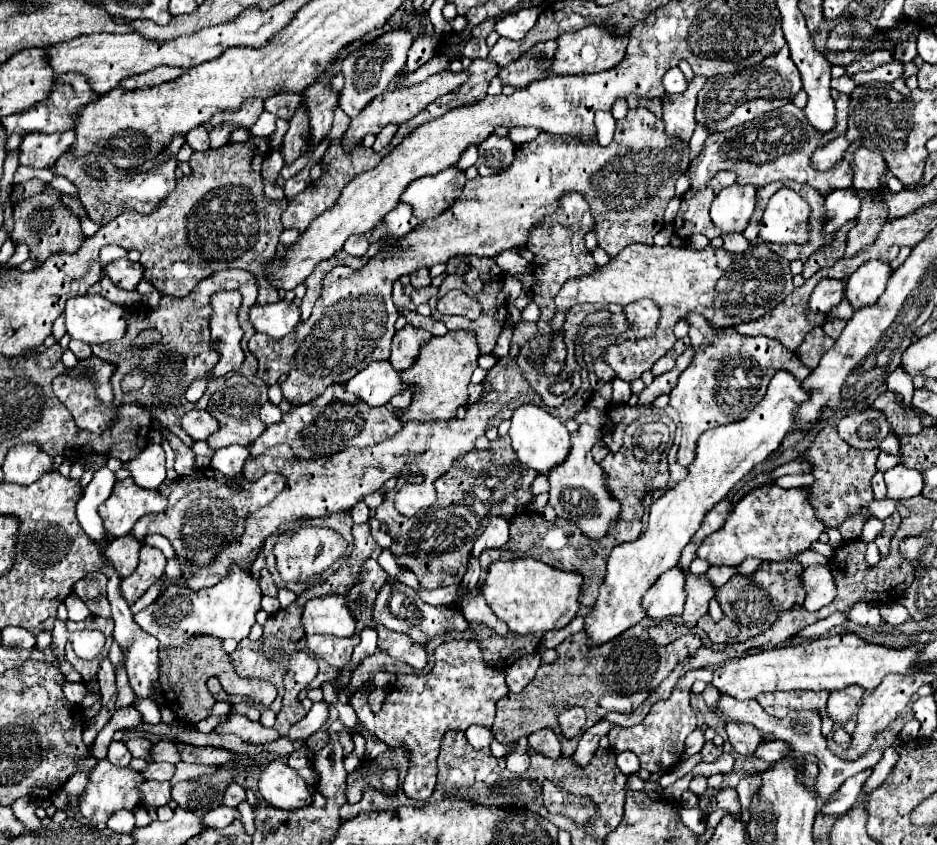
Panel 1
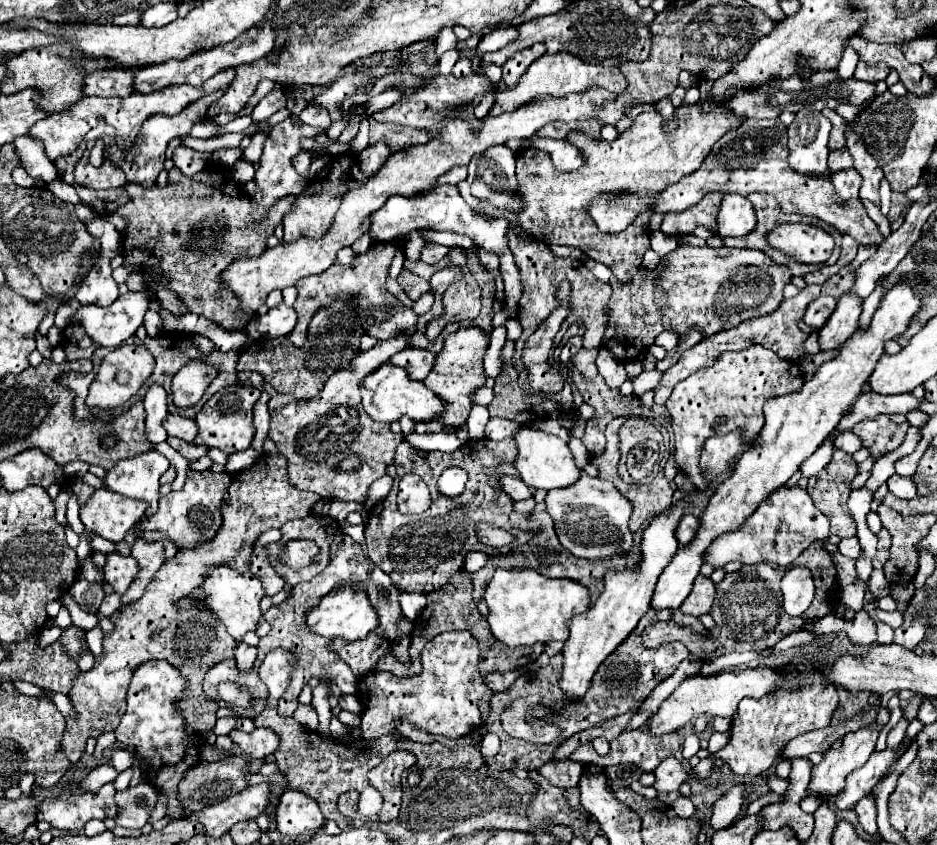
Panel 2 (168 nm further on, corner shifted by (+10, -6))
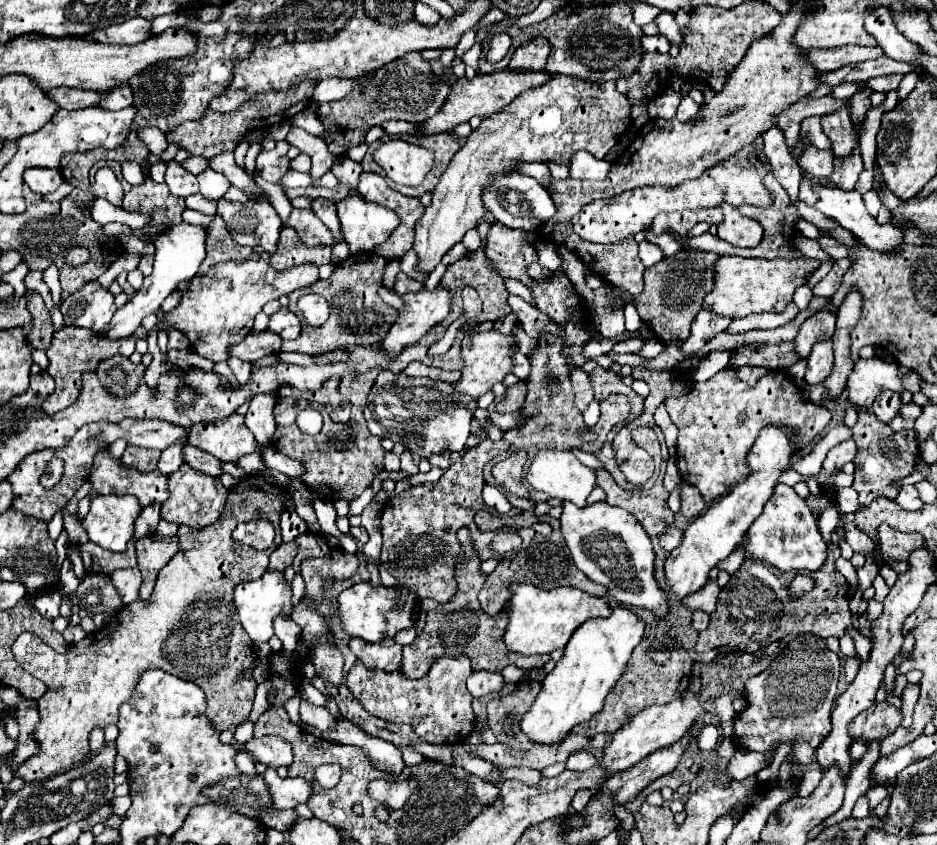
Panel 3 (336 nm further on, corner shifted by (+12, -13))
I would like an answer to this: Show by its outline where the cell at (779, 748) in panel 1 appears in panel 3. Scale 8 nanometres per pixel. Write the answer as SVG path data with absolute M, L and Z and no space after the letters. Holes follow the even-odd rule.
M872 703L868 711L862 711L856 719L852 719L852 723L848 725L848 733L852 735L852 739L882 739L896 731L900 721L900 709L892 707L890 703Z

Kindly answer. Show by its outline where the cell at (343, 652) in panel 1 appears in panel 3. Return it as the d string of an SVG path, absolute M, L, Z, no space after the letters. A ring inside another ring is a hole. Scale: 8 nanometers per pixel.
M350 639L348 647L368 669L394 671L400 667L402 645L394 643L392 639L384 639L380 643L364 643L360 639Z

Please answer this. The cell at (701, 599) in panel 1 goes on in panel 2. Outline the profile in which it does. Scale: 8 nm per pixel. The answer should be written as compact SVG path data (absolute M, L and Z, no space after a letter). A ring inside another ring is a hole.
M698 576L690 596L682 602L680 610L684 614L690 614L690 616L708 614L710 608L712 608L712 602L714 602L714 594L716 594L714 582L710 578L706 578L706 576Z

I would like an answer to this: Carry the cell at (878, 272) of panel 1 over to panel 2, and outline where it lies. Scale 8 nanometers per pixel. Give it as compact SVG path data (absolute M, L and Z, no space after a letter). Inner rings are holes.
M846 292L830 316L830 320L824 324L824 328L818 332L818 344L820 350L836 350L844 340L848 340L856 328L858 328L858 316L862 312L862 306L850 292Z

